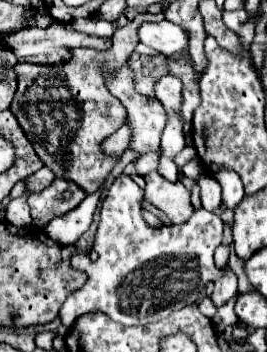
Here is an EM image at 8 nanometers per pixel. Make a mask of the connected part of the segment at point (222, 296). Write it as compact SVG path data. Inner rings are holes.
M227 272L221 280L215 282L215 290L211 294L211 302L215 304L215 308L221 308L225 302L235 298L237 294L239 294L239 290L237 290L237 276L233 272Z

